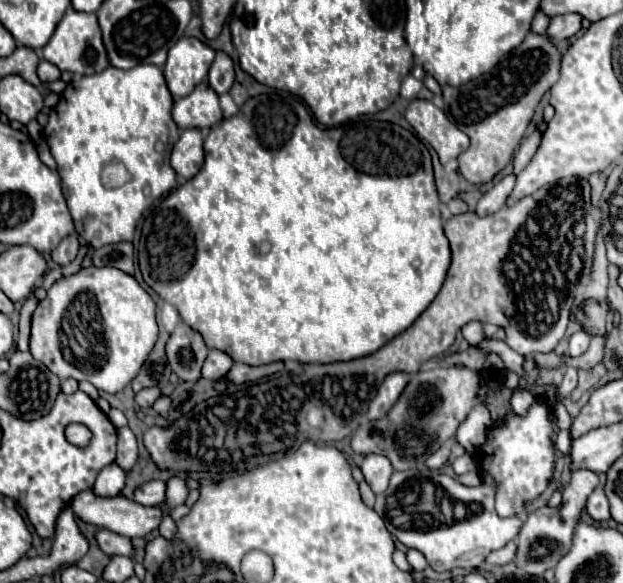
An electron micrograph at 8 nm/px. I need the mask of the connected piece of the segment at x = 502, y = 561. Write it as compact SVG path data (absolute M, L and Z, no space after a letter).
M510 541L510 543L504 545L502 549L490 553L490 555L486 557L486 565L492 565L492 567L494 567L494 565L506 565L506 563L514 561L514 557L516 557L516 543Z

